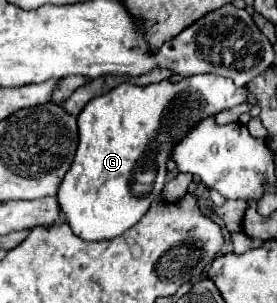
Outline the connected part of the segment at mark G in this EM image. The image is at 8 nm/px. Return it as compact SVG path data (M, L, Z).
M200 74L178 84L168 80L148 86L124 82L88 102L78 118L80 130L74 162L56 194L60 212L72 232L86 242L100 242L132 228L164 188L168 150L196 120L242 104L246 92L246 88L234 86L230 78Z

